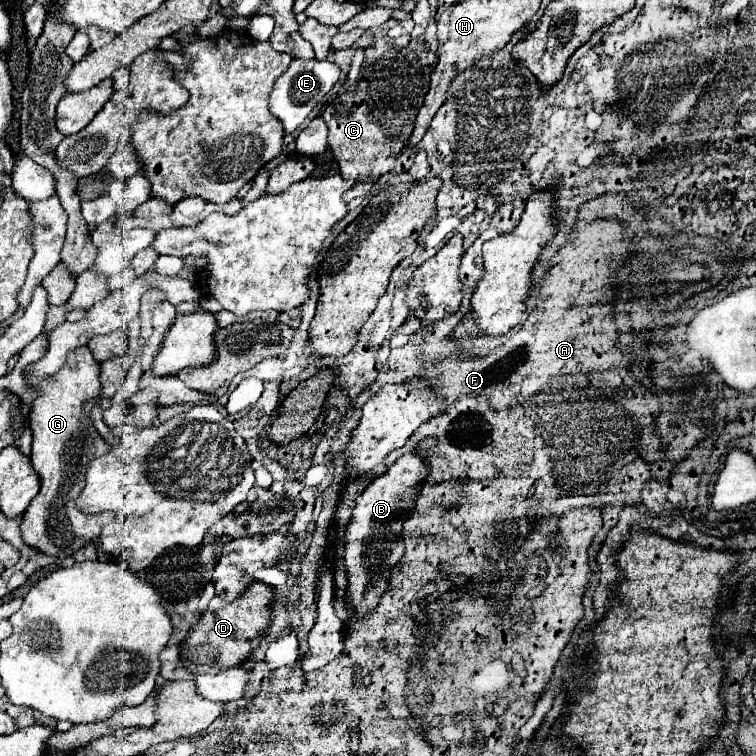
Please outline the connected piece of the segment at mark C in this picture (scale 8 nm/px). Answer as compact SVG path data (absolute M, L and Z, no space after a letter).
M381 37L365 49L357 89L339 95L321 111L321 117L329 129L327 147L331 149L345 181L377 181L395 167L397 157L401 155L415 127L415 119L427 95L435 65L437 55L421 37Z

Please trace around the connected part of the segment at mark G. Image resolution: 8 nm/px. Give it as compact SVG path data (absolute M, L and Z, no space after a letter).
M87 345L77 347L67 353L67 363L51 377L39 379L31 371L23 371L31 389L39 393L39 397L31 403L31 429L33 429L33 455L31 463L41 479L41 489L37 497L29 503L21 521L21 537L23 541L45 553L55 557L71 557L75 551L91 543L99 537L101 529L113 521L113 513L97 513L83 515L75 509L73 499L79 495L83 487L87 461L103 455L109 447L99 437L89 417L91 407L97 403L101 385L99 385L99 363L93 359L91 349Z

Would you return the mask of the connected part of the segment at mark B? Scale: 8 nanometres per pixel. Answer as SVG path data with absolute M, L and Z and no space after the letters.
M419 453L405 455L389 467L387 473L379 475L359 497L353 509L353 517L347 525L345 533L345 569L349 581L349 597L351 603L361 611L367 613L379 603L383 595L391 567L403 555L403 541L401 541L401 523L407 513L415 507L415 497L429 473L425 459Z

